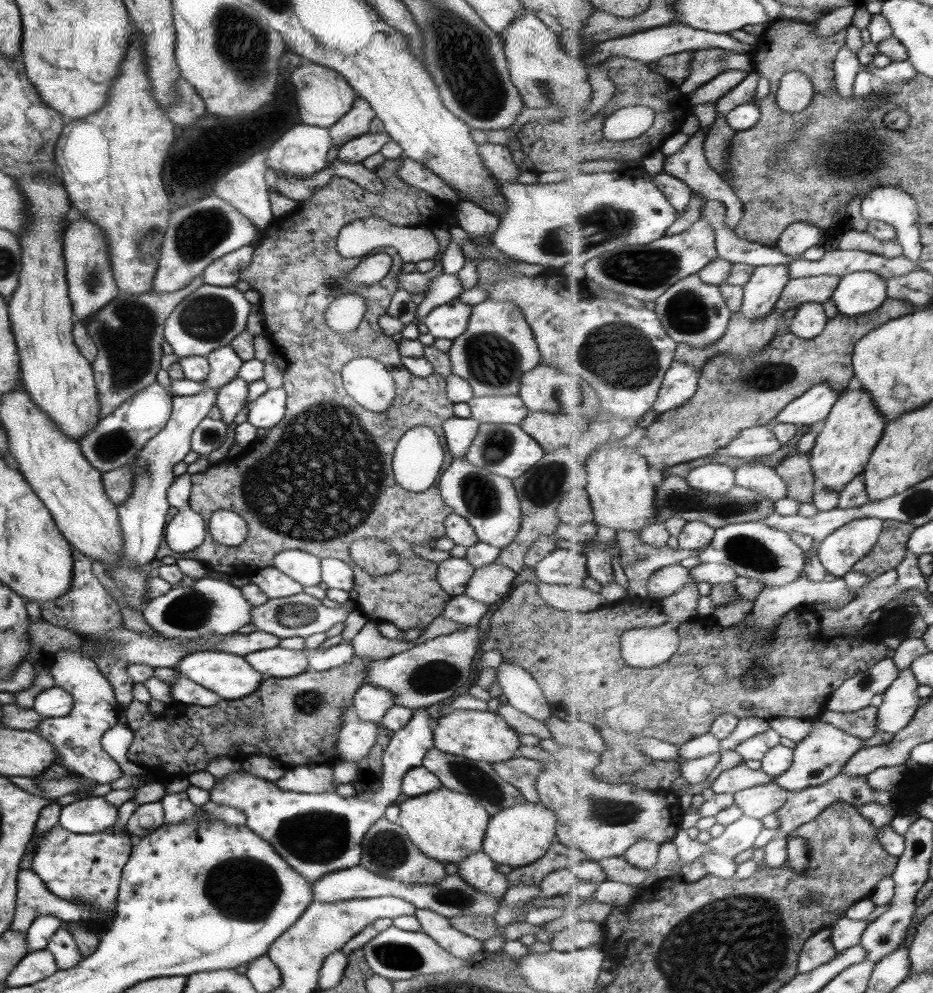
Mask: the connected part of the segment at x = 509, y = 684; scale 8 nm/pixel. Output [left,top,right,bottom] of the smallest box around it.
[496,661,552,724]

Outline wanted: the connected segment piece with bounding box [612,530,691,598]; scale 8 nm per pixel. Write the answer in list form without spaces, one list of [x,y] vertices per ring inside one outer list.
[[[619,530],[612,534],[612,536],[619,545],[619,548],[622,550],[619,556],[620,564],[628,578],[629,593],[639,595],[641,598],[647,598],[648,583],[650,582],[651,576],[654,575],[654,572],[657,572],[664,566],[679,564],[681,560],[689,558],[689,556],[691,556],[691,552],[685,552],[685,549],[669,549],[667,546],[656,548],[647,545],[646,543],[643,543],[641,538],[639,538],[639,531],[640,530]]]

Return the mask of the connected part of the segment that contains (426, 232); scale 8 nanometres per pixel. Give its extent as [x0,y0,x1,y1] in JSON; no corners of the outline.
[336,216,438,264]

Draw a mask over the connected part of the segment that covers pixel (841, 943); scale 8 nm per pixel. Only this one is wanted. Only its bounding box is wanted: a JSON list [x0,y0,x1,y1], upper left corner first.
[832,904,890,954]

